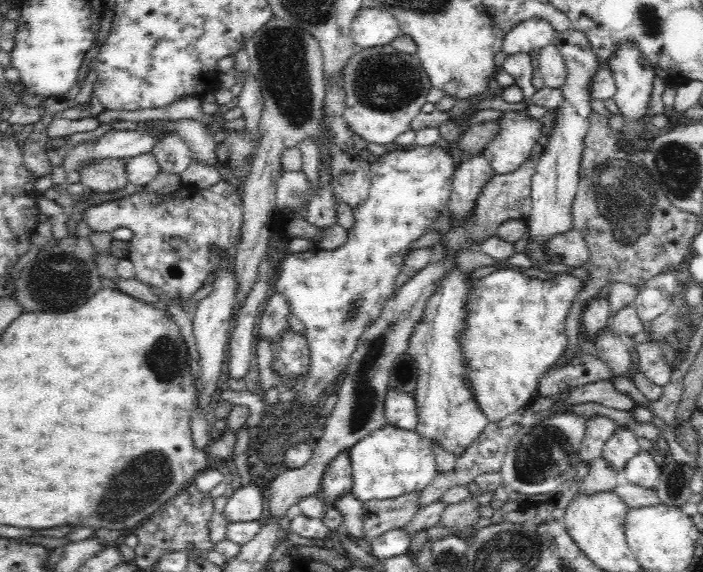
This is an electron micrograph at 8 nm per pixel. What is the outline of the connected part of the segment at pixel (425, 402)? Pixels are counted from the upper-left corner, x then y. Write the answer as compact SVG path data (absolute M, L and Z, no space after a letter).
M454 266L448 278L440 282L442 286L430 296L424 316L410 336L407 350L419 368L414 390L418 419L416 429L432 444L439 444L459 456L466 452L468 446L472 446L474 439L488 424L463 379L463 356L457 343L457 336L463 333L463 302L473 282L466 281L466 274L460 273Z

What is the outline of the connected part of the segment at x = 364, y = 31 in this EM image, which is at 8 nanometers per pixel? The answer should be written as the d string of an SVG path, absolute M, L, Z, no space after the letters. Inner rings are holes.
M362 7L353 18L349 36L354 45L368 49L390 45L401 34L393 12Z

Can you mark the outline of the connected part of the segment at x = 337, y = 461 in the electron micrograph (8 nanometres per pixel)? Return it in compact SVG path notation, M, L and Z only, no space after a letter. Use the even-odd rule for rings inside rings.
M342 450L340 454L334 456L334 460L326 465L322 485L327 501L330 501L332 505L338 496L352 491L353 471L349 450Z

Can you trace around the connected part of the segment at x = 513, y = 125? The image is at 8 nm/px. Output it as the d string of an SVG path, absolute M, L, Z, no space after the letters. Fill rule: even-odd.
M524 106L522 110L508 110L508 112L502 112L495 120L497 131L491 136L491 139L483 146L481 155L486 159L488 166L491 168L491 172L494 175L508 174L517 168L520 168L524 164L525 160L532 155L534 146L540 140L542 136L542 121L536 118L532 118L528 114L528 107Z

